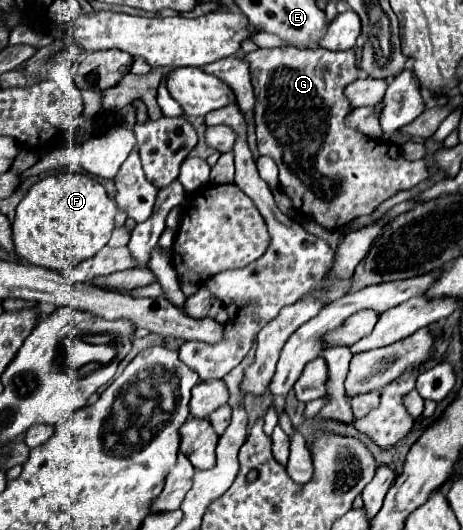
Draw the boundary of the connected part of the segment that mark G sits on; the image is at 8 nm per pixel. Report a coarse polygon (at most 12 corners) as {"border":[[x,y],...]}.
{"border":[[352,50],[244,56],[260,154],[328,230],[430,180],[348,128]]}

